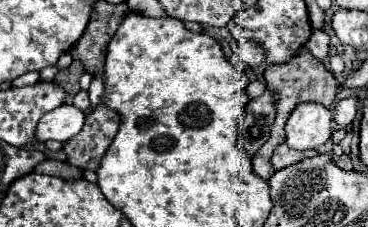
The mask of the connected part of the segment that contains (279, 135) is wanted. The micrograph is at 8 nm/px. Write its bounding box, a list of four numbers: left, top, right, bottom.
[252,48,338,180]

